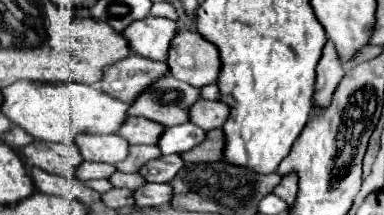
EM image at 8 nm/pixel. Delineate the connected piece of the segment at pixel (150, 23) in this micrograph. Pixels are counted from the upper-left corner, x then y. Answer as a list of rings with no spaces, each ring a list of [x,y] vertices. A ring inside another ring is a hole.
[[[144,17],[122,31],[124,39],[128,39],[128,47],[132,53],[156,61],[166,59],[168,45],[174,33],[176,33],[176,21],[164,17]]]

